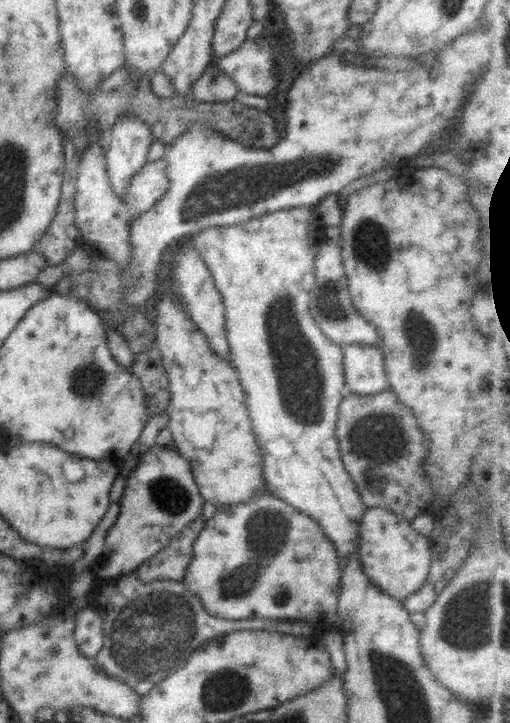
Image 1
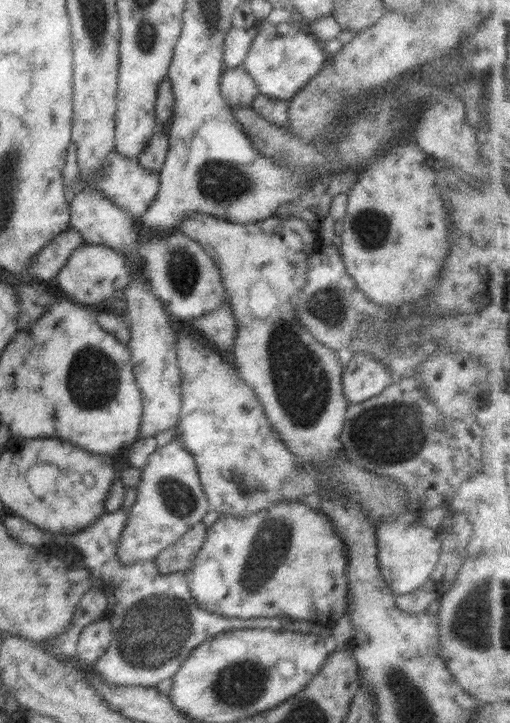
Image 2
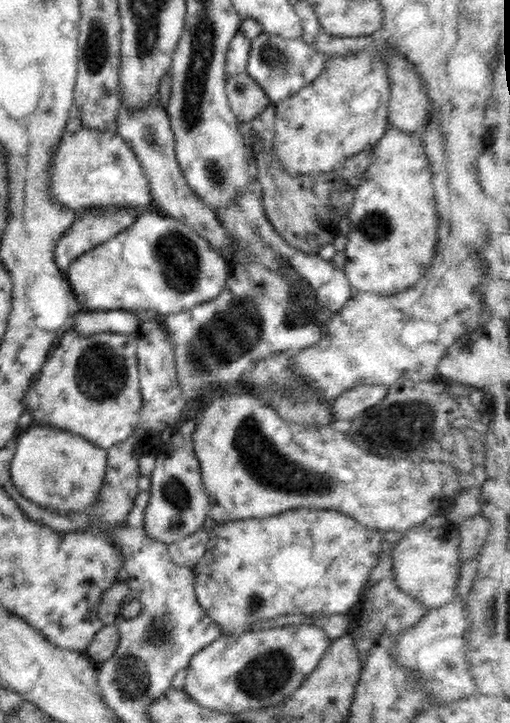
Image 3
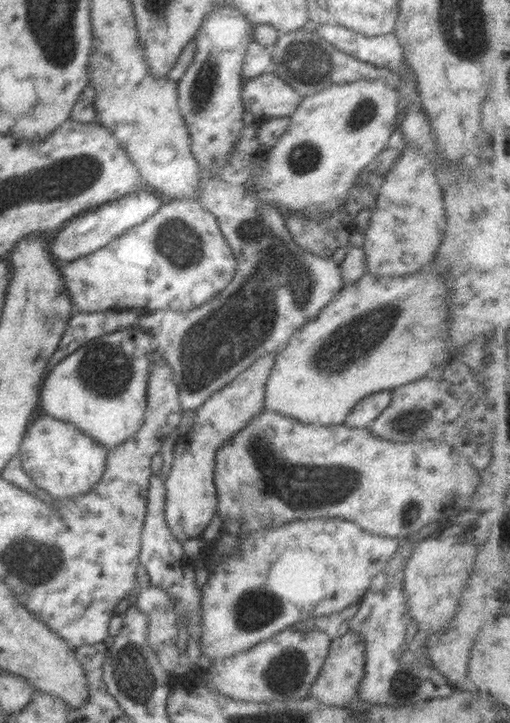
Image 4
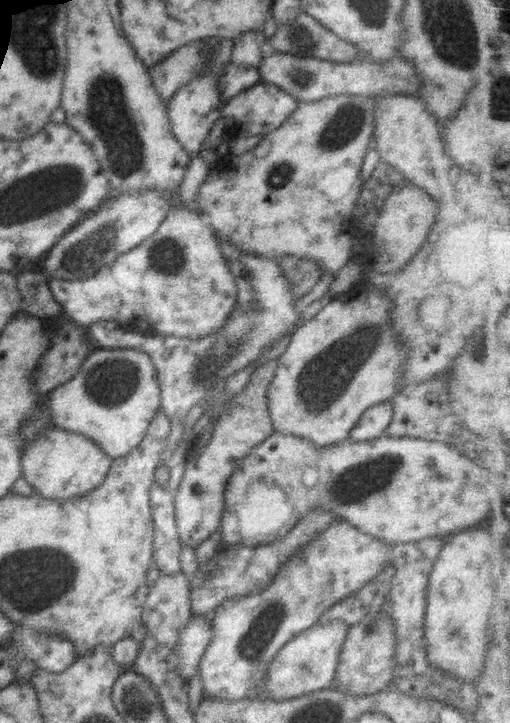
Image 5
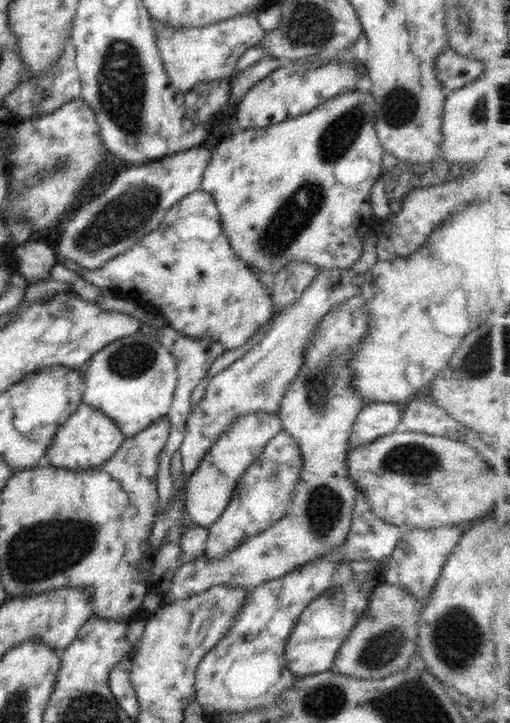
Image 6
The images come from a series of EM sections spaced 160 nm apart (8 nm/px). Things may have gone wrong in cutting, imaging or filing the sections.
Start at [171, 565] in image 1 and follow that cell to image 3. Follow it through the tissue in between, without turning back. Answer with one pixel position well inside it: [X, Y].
[187, 553]

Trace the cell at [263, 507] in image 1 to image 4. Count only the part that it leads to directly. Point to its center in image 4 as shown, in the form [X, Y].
[310, 569]

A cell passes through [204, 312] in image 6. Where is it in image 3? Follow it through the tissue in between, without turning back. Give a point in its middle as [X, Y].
[159, 265]

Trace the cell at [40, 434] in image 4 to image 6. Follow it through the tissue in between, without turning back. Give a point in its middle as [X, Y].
[89, 439]

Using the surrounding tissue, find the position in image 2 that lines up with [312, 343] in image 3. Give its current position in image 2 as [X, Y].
[317, 340]

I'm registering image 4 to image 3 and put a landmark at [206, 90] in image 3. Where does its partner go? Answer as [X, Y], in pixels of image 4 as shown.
[215, 86]

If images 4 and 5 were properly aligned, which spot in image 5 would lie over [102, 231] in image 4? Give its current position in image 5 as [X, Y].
[94, 249]

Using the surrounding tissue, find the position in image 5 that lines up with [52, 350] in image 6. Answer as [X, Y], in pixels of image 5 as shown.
[51, 369]

